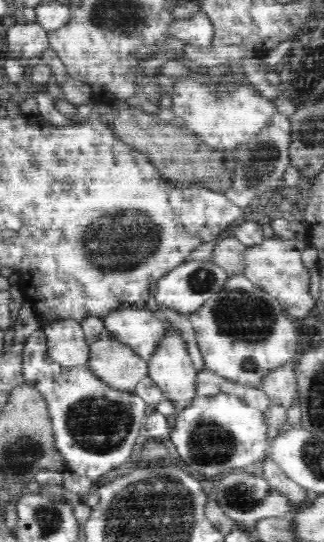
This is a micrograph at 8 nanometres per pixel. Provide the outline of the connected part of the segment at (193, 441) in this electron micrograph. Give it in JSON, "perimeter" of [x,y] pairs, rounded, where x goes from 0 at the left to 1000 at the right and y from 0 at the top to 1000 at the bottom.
{"perimeter":[[[691,725],[657,732],[608,729],[596,742],[531,773],[522,803],[543,825],[559,856],[586,875],[660,889],[660,882],[827,843],[833,817],[824,812],[815,760],[762,749],[741,732]]]}

